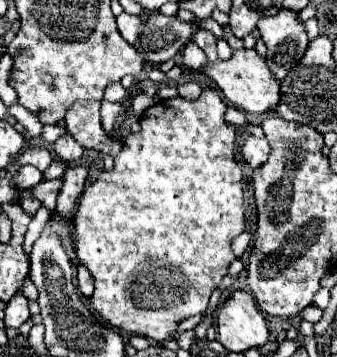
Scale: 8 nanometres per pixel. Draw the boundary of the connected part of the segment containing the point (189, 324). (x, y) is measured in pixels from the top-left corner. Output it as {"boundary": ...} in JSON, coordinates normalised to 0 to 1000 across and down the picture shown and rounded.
{"boundary":[[[591,880],[564,891],[543,896],[516,938],[516,950],[528,952],[534,938],[558,924],[576,924],[576,919],[605,894],[608,880]]]}

